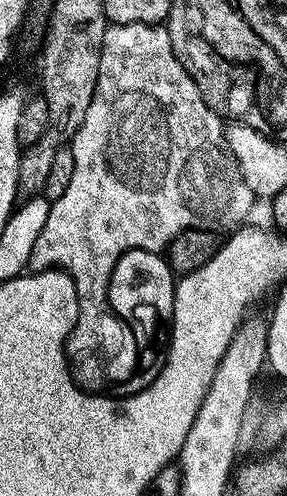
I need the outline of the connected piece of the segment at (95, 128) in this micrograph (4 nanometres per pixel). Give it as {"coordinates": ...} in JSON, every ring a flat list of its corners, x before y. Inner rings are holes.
{"coordinates":[[109,24,103,34,103,50,99,58,99,78,95,82,95,94,91,98,91,106,87,106,87,118,83,126,75,134,72,145,75,158,75,174,71,174,71,186,67,186,67,194,63,198,52,201,48,205,49,217,45,225,37,228,37,236,30,248,28,271,45,272,48,268,55,268,68,274,75,282,78,293,90,292,93,296,104,297,109,291,109,279,115,270,115,262,124,252,132,248,148,248,150,250,168,249,169,243,180,232,186,232,188,228,202,228,205,232,214,234,232,233,242,227,245,220,253,212,255,197,251,186,247,186,247,178,239,170,239,162,233,157,233,151,225,141,225,124,222,117,218,116,203,102,195,82,183,70,179,58,175,58,175,50,171,50,171,38,169,32,163,26,155,24]]}

